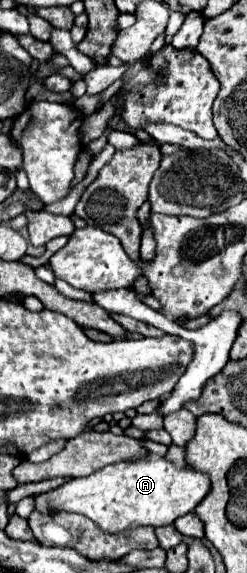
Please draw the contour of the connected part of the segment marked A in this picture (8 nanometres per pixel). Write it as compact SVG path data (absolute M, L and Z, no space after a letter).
M164 458L142 462L118 462L92 472L86 478L72 478L62 486L36 494L34 510L52 516L56 512L76 512L90 518L108 534L140 526L168 526L176 518L190 514L210 490L210 478L192 468L176 468Z

